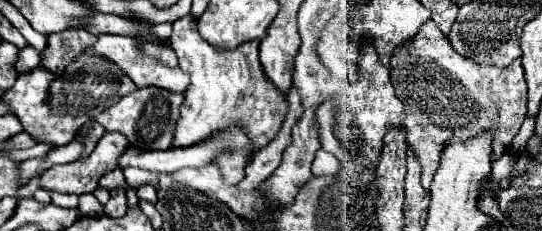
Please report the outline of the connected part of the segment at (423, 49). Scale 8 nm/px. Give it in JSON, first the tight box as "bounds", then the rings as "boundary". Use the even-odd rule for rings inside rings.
{"bounds":[390,21,526,189],"boundary":[[[428,21],[412,41],[396,49],[394,57],[390,59],[390,67],[392,67],[390,77],[396,89],[396,97],[404,103],[404,109],[406,109],[406,119],[404,119],[406,143],[414,149],[422,165],[424,189],[430,187],[434,173],[440,165],[440,153],[444,151],[444,145],[452,139],[470,139],[484,131],[490,131],[494,133],[492,135],[494,159],[502,157],[510,149],[510,143],[514,135],[520,131],[520,125],[524,121],[524,111],[526,111],[526,81],[524,81],[524,69],[520,59],[514,59],[504,69],[496,69],[492,65],[478,65],[472,59],[466,59],[460,53],[456,53],[448,37],[432,21]]]}

